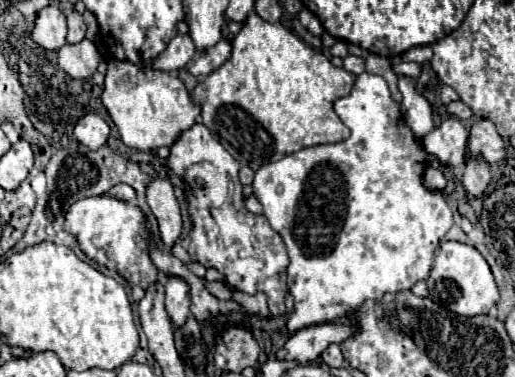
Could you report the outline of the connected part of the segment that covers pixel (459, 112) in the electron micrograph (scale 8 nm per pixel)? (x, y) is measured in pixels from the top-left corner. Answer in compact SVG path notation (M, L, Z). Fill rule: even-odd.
M461 100L451 102L451 104L447 106L447 112L449 112L451 116L459 118L459 120L471 120L471 118L473 118L473 110L471 110L465 102L461 102Z

